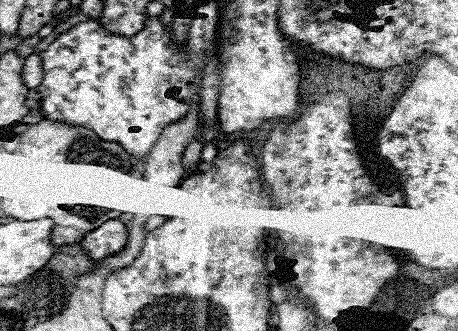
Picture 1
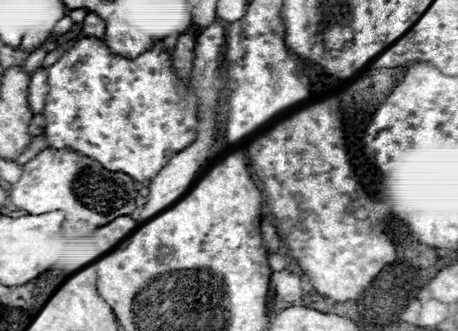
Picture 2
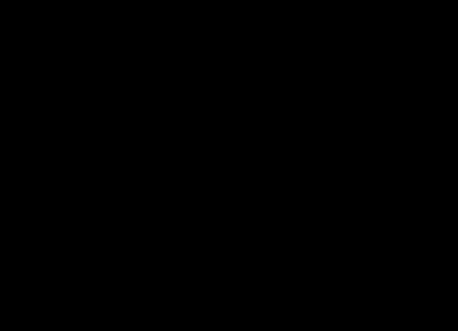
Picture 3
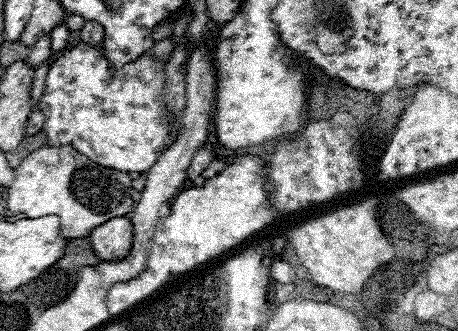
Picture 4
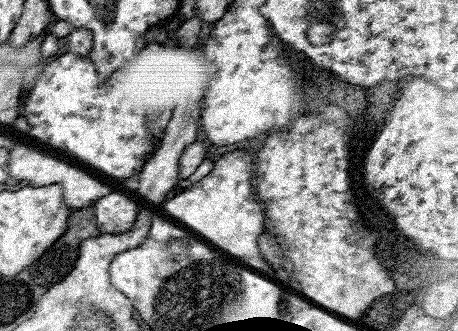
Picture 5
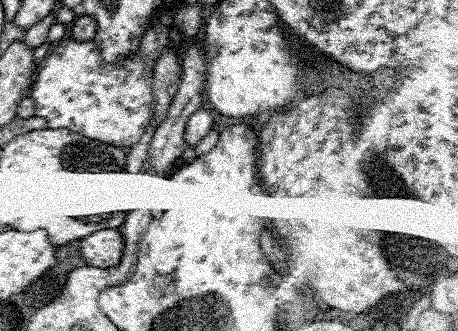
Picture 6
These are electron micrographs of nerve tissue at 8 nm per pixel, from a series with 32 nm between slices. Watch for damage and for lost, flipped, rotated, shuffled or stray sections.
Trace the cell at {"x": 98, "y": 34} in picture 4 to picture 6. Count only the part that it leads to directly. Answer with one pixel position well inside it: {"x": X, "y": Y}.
{"x": 85, "y": 26}

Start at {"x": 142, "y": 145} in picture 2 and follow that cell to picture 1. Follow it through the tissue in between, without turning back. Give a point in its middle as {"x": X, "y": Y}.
{"x": 124, "y": 88}

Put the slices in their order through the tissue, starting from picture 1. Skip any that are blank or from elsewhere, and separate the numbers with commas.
1, 2, 4, 5, 6

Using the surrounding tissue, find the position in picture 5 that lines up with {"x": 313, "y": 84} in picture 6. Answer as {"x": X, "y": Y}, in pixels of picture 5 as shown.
{"x": 311, "y": 101}

